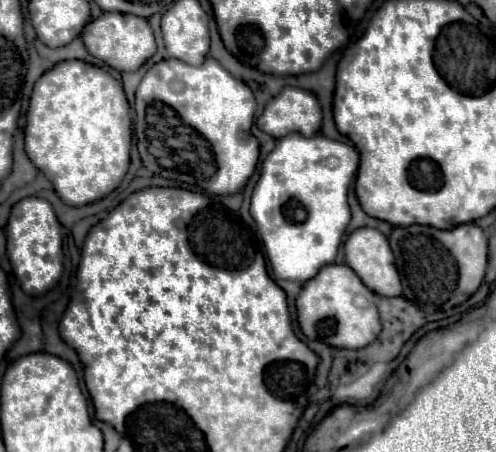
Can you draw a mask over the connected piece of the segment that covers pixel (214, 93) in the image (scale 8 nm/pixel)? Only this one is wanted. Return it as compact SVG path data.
M208 57L198 67L190 67L176 59L164 59L156 63L154 67L150 67L150 71L144 75L136 89L134 109L134 133L138 139L138 151L148 171L174 181L182 181L186 185L200 187L202 191L214 195L238 193L254 173L260 155L258 139L250 133L254 123L256 101L248 85L234 79L216 59Z

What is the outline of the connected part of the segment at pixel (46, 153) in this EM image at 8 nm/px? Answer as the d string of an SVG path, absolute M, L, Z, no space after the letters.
M62 61L46 71L30 97L24 151L66 205L82 207L112 193L130 165L132 121L122 83L102 67Z

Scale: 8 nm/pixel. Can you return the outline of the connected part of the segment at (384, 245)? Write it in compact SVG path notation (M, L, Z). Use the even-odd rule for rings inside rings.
M360 227L360 229L352 231L344 243L344 255L346 255L346 263L354 269L354 273L358 273L358 277L364 281L364 285L368 289L372 289L374 293L384 295L384 297L396 297L402 293L400 275L394 265L394 255L390 251L388 239L378 229Z

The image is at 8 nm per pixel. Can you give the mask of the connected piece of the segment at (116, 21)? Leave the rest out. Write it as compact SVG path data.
M102 13L98 19L86 25L80 37L90 55L98 57L116 71L138 71L140 65L144 65L156 53L156 41L148 21L130 13Z

